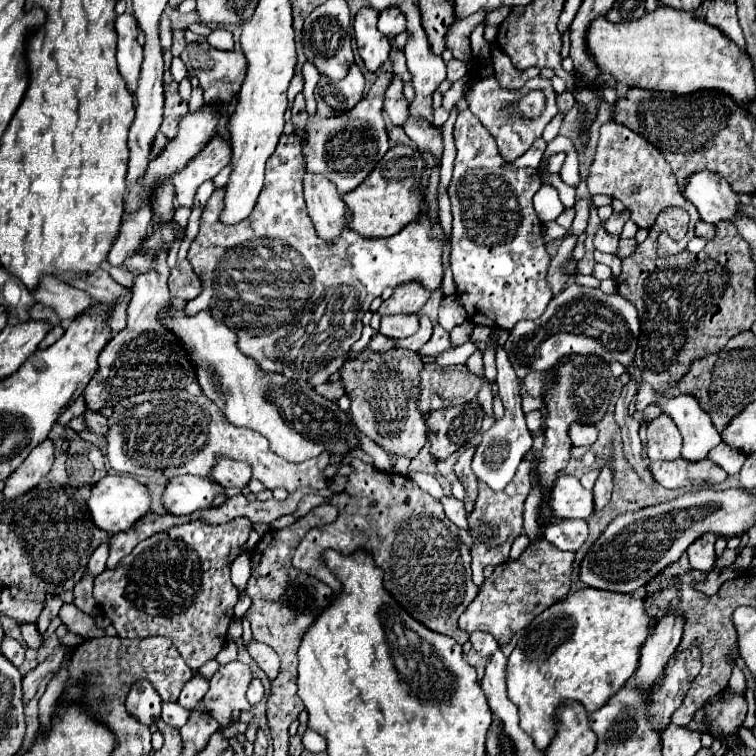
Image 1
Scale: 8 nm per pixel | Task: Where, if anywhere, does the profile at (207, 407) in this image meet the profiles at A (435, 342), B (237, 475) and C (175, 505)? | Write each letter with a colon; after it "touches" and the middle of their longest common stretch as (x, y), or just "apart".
A: apart
B: touches (234, 460)
C: touches (189, 474)

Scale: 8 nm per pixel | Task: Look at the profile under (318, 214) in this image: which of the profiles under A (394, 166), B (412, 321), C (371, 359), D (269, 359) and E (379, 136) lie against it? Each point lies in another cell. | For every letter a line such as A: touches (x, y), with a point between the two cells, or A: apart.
A: touches (344, 203)
B: apart
C: apart
D: touches (311, 220)
E: touches (327, 179)

